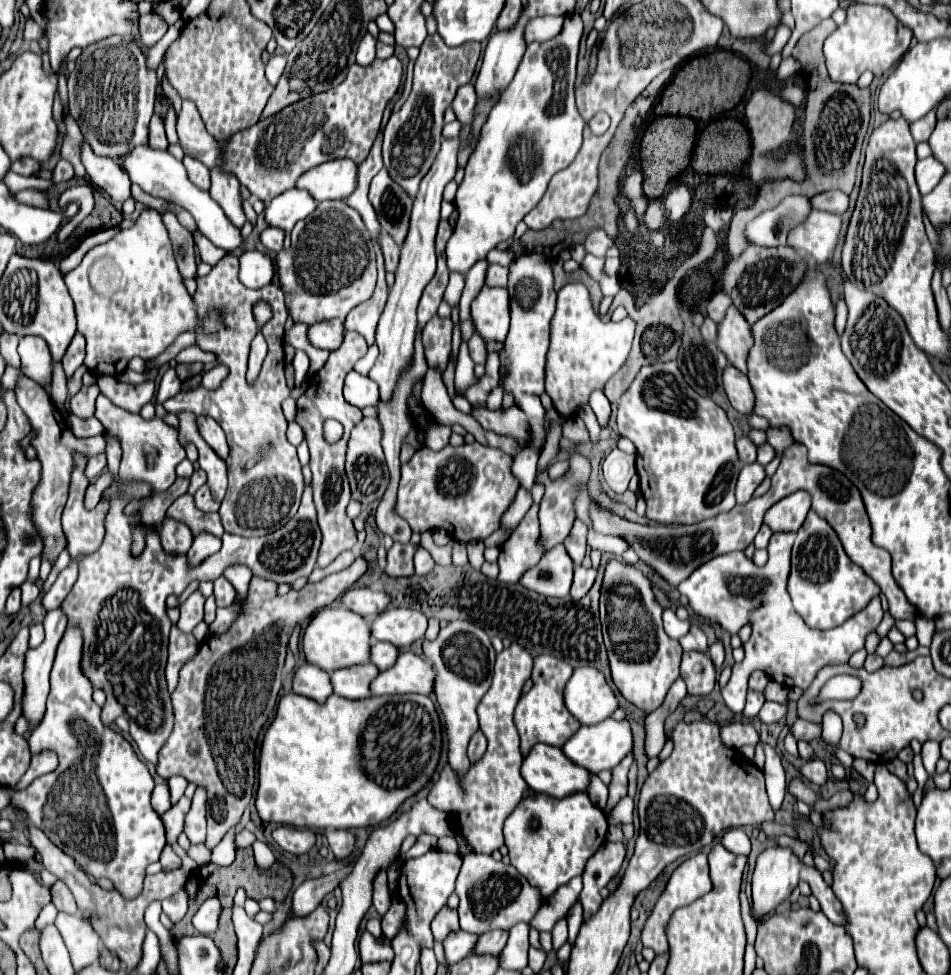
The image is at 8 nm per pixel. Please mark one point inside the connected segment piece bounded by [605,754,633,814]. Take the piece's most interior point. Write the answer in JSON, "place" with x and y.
{"place":[618,788]}

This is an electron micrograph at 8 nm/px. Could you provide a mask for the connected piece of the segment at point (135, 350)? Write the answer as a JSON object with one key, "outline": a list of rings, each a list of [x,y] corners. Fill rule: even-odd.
{"outline":[[[145,210],[145,216],[139,216],[133,228],[91,248],[83,262],[65,274],[65,284],[79,316],[77,330],[87,340],[83,364],[95,376],[123,374],[135,356],[147,362],[153,360],[183,332],[197,334],[197,330],[201,330],[209,336],[227,328],[225,314],[217,308],[209,308],[207,316],[197,314],[197,306],[179,274],[169,232],[157,210]],[[105,258],[111,260],[113,284],[109,286],[107,280],[91,284],[91,266]]]}

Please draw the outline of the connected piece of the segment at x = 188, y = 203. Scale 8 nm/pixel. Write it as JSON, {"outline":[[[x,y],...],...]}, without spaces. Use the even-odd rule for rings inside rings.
{"outline":[[[137,148],[137,152],[125,154],[123,158],[125,158],[125,170],[127,170],[131,182],[139,184],[151,196],[165,198],[171,204],[177,204],[177,206],[183,206],[185,210],[189,210],[191,216],[197,222],[197,228],[217,248],[223,248],[225,252],[235,252],[235,250],[239,250],[243,246],[245,238],[241,236],[241,230],[231,224],[231,220],[225,216],[225,212],[221,210],[221,206],[209,196],[207,190],[201,190],[201,188],[197,188],[195,184],[189,182],[187,174],[185,174],[183,162],[179,162],[177,158],[173,158],[169,152],[153,150],[153,148]]]}

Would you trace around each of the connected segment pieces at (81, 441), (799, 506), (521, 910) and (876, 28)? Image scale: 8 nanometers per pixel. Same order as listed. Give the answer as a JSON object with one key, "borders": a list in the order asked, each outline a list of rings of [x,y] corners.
{"borders":[[[[27,376],[17,378],[15,394],[17,394],[17,404],[27,414],[31,430],[35,432],[35,436],[31,440],[31,446],[37,450],[37,460],[41,462],[41,480],[39,480],[37,488],[33,490],[29,514],[31,514],[31,520],[33,520],[33,524],[37,528],[37,534],[41,536],[41,542],[43,542],[41,558],[49,560],[51,566],[53,566],[59,552],[67,546],[65,544],[65,532],[63,532],[63,526],[61,526],[61,512],[63,512],[65,502],[67,502],[71,472],[75,468],[73,454],[77,452],[77,454],[83,454],[85,458],[99,456],[99,454],[105,452],[105,440],[103,440],[103,436],[75,438],[69,424],[65,422],[61,412],[55,408],[51,398],[45,394],[45,390],[41,390],[37,384],[33,384],[33,380],[29,380]]],[[[797,490],[777,504],[773,504],[765,514],[765,524],[773,532],[787,532],[787,530],[799,530],[805,522],[807,512],[811,510],[811,496],[805,490]]],[[[469,854],[463,856],[463,868],[457,876],[455,892],[459,896],[459,924],[461,930],[483,934],[487,930],[509,930],[517,922],[531,922],[537,914],[543,898],[533,888],[525,876],[521,876],[511,864],[493,860],[489,854]]],[[[855,2],[847,8],[847,22],[839,26],[823,46],[827,70],[831,80],[843,84],[857,84],[859,76],[865,70],[871,70],[875,76],[885,74],[907,50],[911,44],[911,30],[905,28],[889,8],[885,6],[869,6]]]]}

